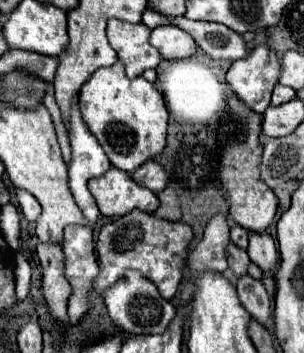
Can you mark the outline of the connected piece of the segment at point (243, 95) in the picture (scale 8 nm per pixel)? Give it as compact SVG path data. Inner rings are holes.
M258 46L248 58L232 62L226 82L230 84L232 92L244 104L248 104L248 108L252 108L256 114L262 114L270 106L270 94L278 82L278 74L278 54L266 46Z

